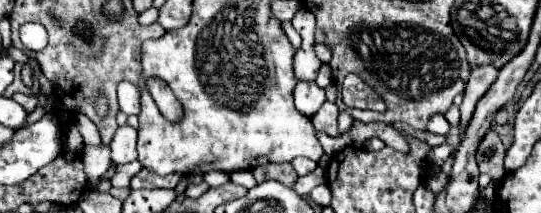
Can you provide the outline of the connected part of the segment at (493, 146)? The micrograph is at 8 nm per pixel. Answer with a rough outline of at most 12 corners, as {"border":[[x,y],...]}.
{"border":[[487,132],[477,148],[477,164],[493,180],[505,176],[505,146]]}

